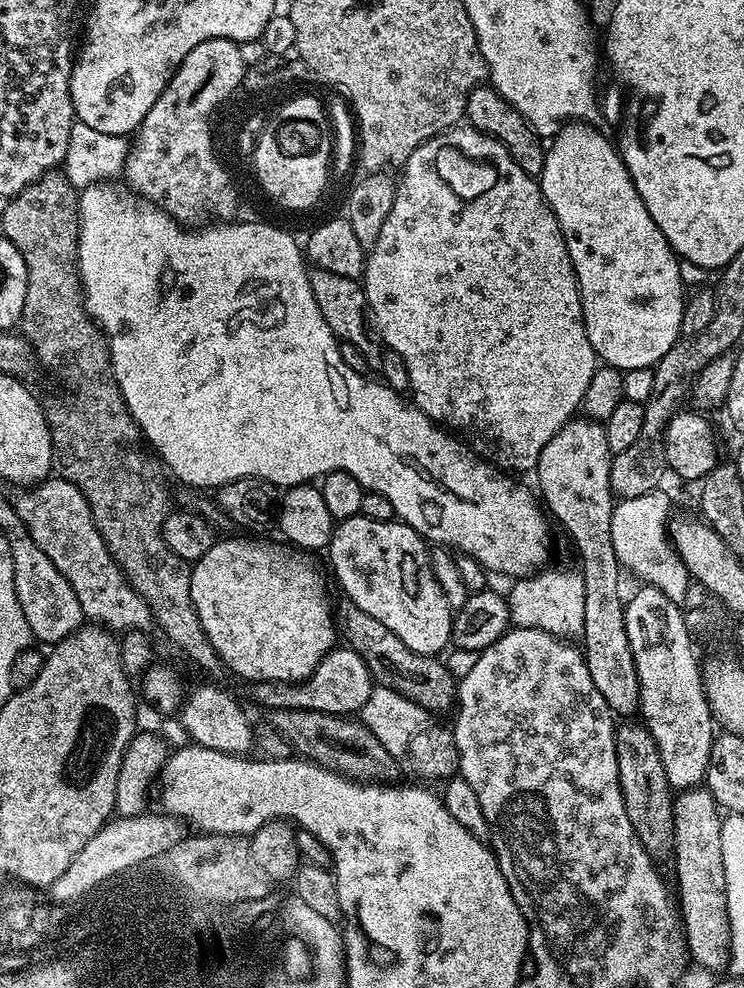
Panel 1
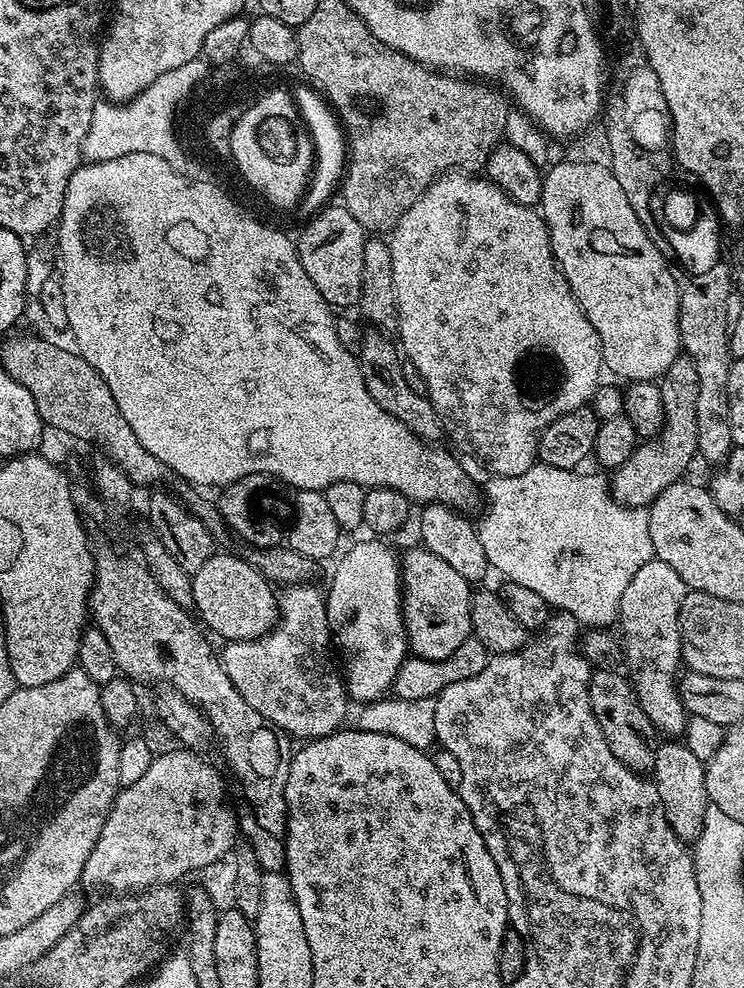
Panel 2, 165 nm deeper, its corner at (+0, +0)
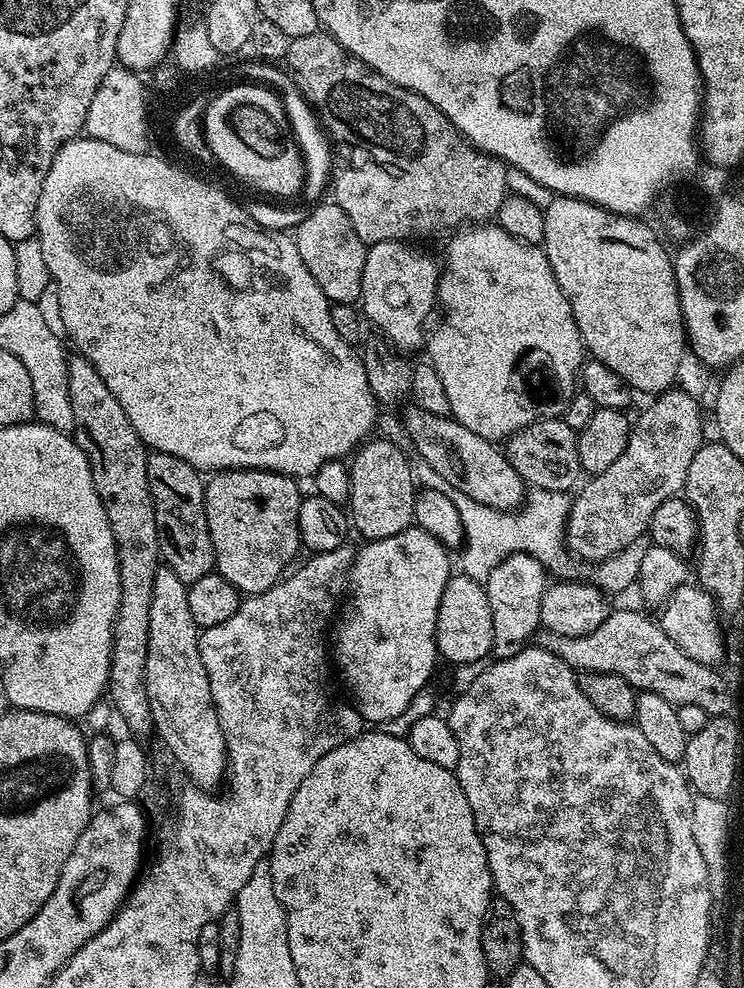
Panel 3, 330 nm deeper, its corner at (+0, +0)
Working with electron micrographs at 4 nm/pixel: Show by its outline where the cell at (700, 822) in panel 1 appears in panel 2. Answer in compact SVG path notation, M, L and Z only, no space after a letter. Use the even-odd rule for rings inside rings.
M664 743L657 747L650 776L658 790L658 798L662 798L662 810L666 810L666 822L670 822L674 834L678 834L678 838L685 842L695 842L704 825L706 810L710 807L704 773L706 764L684 743Z

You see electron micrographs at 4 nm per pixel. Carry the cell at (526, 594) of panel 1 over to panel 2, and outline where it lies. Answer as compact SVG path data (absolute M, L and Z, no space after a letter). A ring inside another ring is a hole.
M537 462L530 466L530 470L526 470L522 474L492 476L489 479L488 489L485 492L483 489L482 492L483 499L484 496L488 499L488 505L484 508L484 512L488 517L482 522L479 521L478 527L482 538L482 547L486 549L489 569L496 571L497 568L505 576L503 578L505 581L534 590L534 594L546 598L549 609L556 612L569 612L585 629L608 630L619 621L622 594L626 590L626 586L630 586L630 578L634 578L634 574L638 574L638 570L642 570L642 566L646 566L646 562L650 562L655 557L654 546L651 545L650 540L649 509L627 508L625 504L618 503L610 491L610 480L607 475L595 476L592 472L584 471L559 468L558 466Z

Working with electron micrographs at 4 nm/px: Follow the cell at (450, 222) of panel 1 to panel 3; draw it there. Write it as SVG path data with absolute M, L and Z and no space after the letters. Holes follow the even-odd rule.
M492 222L485 223L483 226L461 227L453 236L456 237L449 242L448 249L444 252L440 284L436 287L439 307L441 309L444 307L448 311L448 317L433 332L431 329L426 340L427 359L434 366L434 370L438 370L438 378L442 378L442 387L446 389L446 398L450 398L452 419L457 420L459 424L466 426L466 430L470 430L482 438L493 442L504 442L526 426L530 426L535 420L563 417L566 406L578 391L578 377L581 368L586 363L584 339L580 337L568 296L562 290L562 286L558 286L558 278L554 278L554 270L550 266L548 255L544 253L543 247L527 244L525 240L514 238L506 230Z

